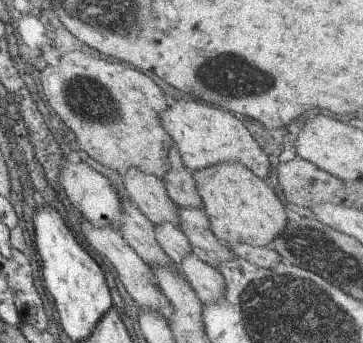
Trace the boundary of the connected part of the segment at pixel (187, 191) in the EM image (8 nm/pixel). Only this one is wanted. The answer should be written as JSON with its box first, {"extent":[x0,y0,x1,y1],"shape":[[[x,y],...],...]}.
{"extent":[165,146,204,209],"shape":[[[176,146],[168,151],[169,168],[165,187],[173,202],[179,207],[202,209],[204,204],[196,188],[196,182],[189,170],[186,170]]]}

